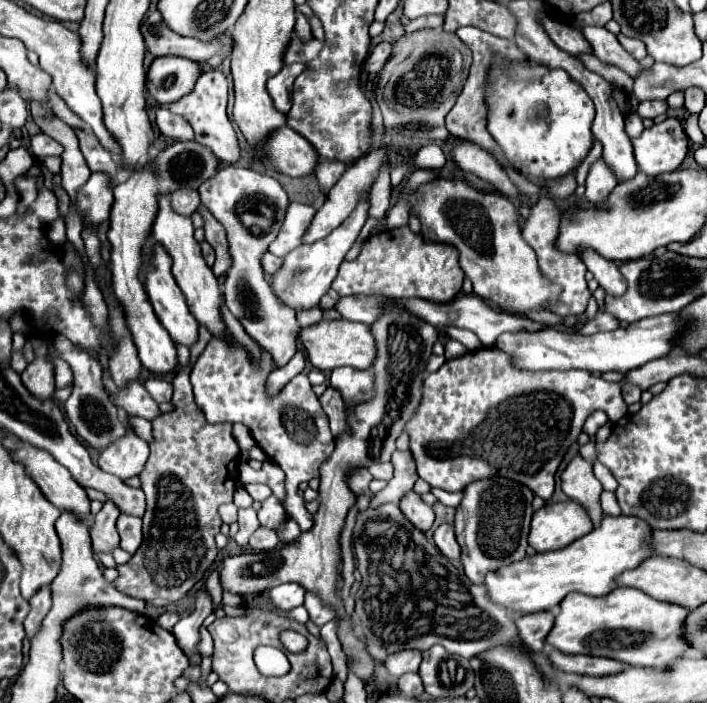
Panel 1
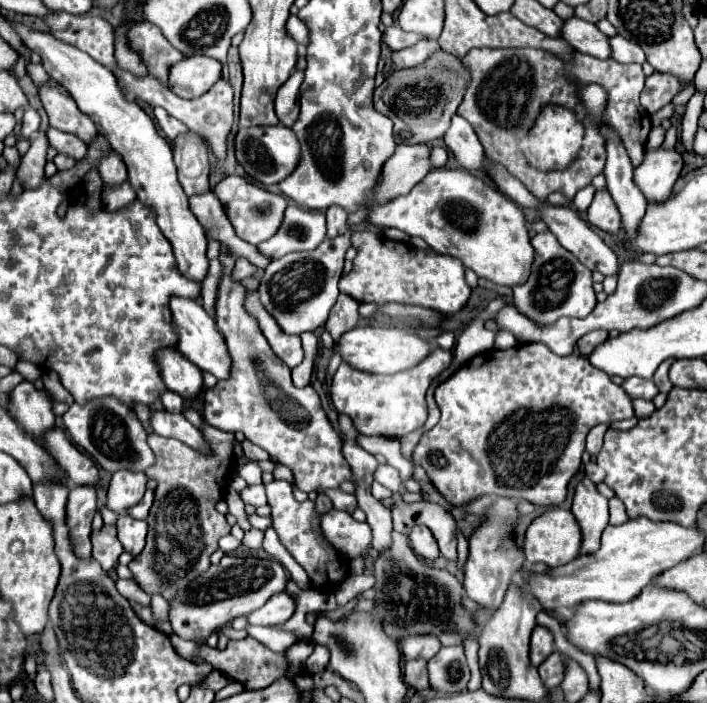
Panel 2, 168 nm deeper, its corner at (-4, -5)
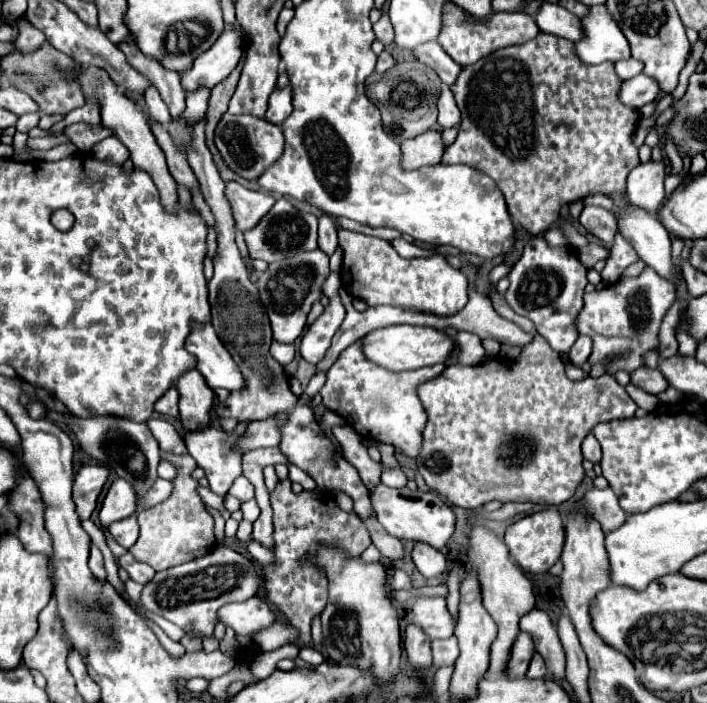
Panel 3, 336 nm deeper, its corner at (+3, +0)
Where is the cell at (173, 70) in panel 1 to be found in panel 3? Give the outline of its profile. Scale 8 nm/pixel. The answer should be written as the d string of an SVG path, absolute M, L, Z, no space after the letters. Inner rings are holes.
M227 28L217 42L203 52L195 62L193 68L181 76L181 84L187 92L193 92L201 86L213 88L221 80L225 80L243 56L245 36L243 32L235 32L235 28Z

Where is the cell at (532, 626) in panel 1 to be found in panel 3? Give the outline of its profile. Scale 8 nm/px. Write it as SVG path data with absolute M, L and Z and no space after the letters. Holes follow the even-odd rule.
M521 632L515 638L515 644L511 646L511 654L509 654L509 660L507 660L505 676L509 676L509 678L523 678L527 668L529 668L533 652L535 652L535 648L533 648L531 636Z

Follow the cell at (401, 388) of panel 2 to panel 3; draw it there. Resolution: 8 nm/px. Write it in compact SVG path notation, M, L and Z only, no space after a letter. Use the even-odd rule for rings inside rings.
M357 340L341 352L337 362L327 372L327 382L321 388L323 406L337 412L349 426L353 426L363 438L391 444L399 448L407 458L415 458L421 450L423 428L425 428L425 410L417 398L417 386L431 378L437 378L443 372L443 364L409 370L409 372L391 372L363 354L363 342Z

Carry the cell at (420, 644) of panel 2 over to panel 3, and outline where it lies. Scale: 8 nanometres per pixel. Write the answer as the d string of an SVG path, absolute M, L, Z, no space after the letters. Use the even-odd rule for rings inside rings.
M421 596L413 604L411 622L419 624L425 634L435 638L449 638L455 628L455 618L447 610L447 602L443 596Z

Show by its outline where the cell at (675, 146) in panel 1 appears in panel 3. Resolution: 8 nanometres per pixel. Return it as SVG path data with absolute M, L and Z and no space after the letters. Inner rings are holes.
M645 162L631 170L627 178L627 200L643 208L649 214L655 214L665 198L663 190L663 178L665 178L665 164L663 162Z

